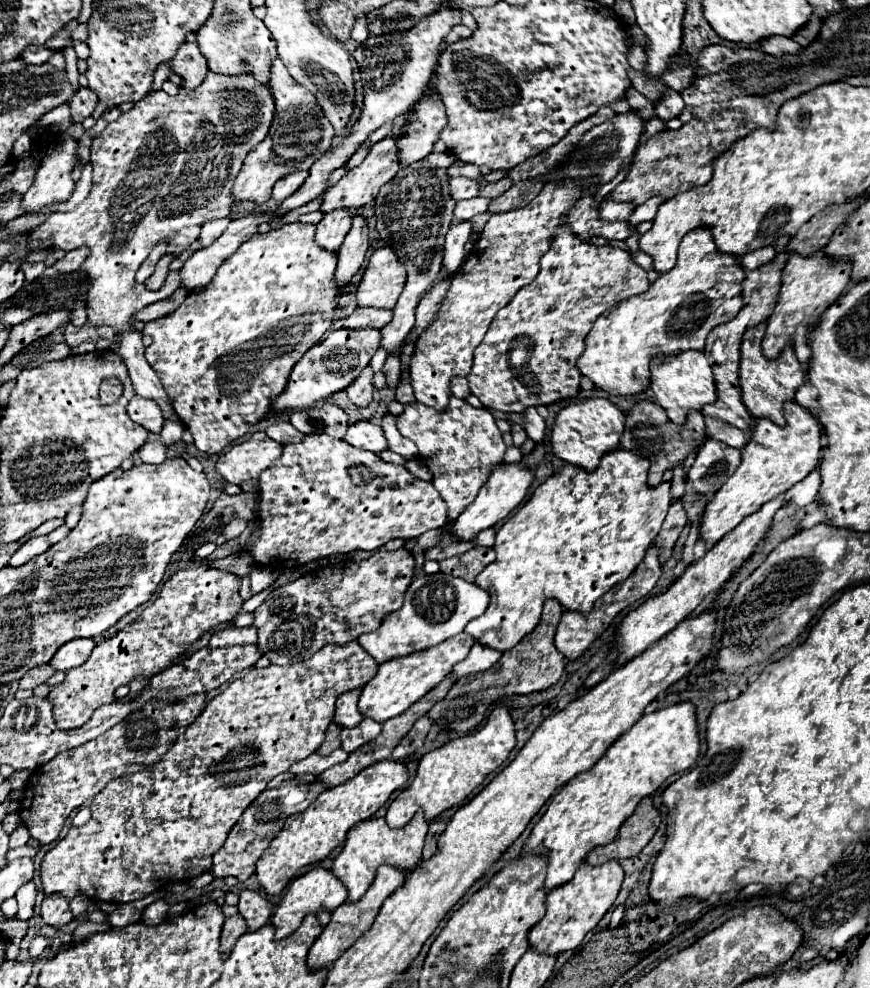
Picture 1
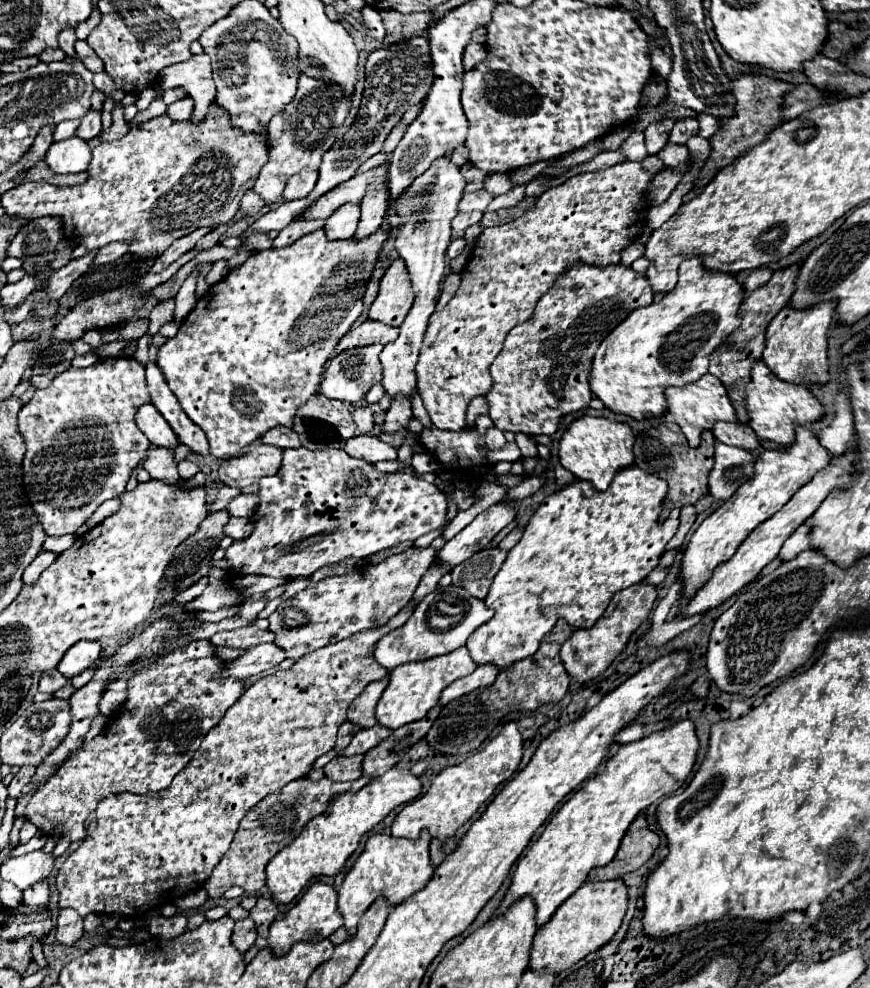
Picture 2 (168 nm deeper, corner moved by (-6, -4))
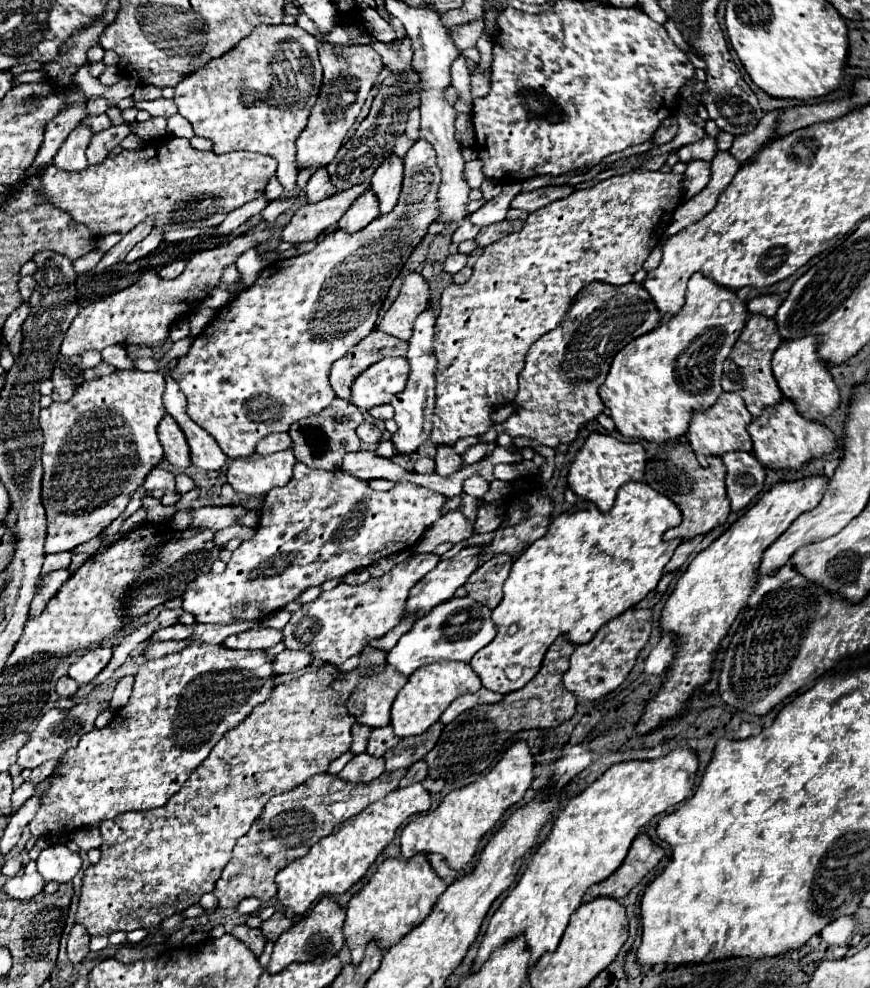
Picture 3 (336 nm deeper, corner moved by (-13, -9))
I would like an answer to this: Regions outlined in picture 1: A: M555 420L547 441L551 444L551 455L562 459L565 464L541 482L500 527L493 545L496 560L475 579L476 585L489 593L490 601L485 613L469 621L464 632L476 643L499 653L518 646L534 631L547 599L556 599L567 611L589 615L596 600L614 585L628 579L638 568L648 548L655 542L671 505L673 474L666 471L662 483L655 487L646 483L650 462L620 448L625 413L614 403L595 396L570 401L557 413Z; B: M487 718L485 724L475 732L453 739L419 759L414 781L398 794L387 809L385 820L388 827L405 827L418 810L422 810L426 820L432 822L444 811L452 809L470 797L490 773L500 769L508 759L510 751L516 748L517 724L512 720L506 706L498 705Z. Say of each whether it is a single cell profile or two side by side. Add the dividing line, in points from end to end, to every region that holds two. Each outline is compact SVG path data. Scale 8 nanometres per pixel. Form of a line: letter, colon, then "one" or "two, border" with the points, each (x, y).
A: two, border (619, 448), (609, 451), (592, 471), (578, 467), (575, 464), (565, 464)
B: one

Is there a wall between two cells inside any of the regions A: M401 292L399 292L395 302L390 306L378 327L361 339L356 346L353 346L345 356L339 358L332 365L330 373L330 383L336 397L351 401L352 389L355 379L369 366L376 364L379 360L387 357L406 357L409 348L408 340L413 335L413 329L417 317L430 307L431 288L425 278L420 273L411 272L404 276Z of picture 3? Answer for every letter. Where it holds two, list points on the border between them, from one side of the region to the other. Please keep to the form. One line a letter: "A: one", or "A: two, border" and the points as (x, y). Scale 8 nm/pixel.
A: two, border (377, 328), (392, 335), (407, 341)

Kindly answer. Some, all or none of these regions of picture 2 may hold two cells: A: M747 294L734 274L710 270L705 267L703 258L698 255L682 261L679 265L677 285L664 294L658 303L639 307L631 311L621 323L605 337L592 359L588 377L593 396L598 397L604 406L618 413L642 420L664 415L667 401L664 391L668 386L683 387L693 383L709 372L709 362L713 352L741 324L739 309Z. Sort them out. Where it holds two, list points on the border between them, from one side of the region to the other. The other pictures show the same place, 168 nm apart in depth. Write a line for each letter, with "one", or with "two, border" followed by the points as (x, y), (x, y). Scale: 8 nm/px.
A: one

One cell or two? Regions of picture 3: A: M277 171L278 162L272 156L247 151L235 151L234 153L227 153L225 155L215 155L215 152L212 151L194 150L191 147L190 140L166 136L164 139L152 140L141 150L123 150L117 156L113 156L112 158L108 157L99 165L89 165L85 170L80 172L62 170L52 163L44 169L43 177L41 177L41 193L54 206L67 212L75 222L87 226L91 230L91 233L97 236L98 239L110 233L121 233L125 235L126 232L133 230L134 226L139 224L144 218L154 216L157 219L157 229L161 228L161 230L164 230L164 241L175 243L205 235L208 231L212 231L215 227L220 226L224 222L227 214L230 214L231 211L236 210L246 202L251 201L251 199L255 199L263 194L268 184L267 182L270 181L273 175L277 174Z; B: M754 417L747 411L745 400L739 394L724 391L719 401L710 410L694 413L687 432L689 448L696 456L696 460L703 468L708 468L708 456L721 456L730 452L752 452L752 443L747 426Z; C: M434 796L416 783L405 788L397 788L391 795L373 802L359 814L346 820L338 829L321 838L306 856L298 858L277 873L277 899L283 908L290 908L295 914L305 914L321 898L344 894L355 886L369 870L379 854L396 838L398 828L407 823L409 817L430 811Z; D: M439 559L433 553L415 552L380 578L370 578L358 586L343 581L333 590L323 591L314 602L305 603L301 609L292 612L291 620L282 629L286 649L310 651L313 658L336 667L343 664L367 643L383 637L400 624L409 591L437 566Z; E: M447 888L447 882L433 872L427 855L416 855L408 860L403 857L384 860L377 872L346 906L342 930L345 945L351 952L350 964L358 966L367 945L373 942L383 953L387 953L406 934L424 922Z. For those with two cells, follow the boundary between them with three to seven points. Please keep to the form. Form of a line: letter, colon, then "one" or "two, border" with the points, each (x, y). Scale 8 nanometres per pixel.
A: one
B: one
C: one
D: one
E: one

